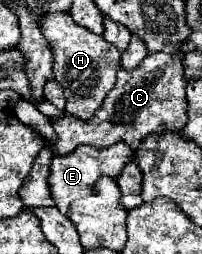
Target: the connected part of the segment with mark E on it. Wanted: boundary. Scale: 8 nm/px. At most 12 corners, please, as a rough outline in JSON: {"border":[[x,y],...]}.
{"border":[[126,143],[82,145],[52,159],[50,191],[60,213],[118,179],[134,151]]}

